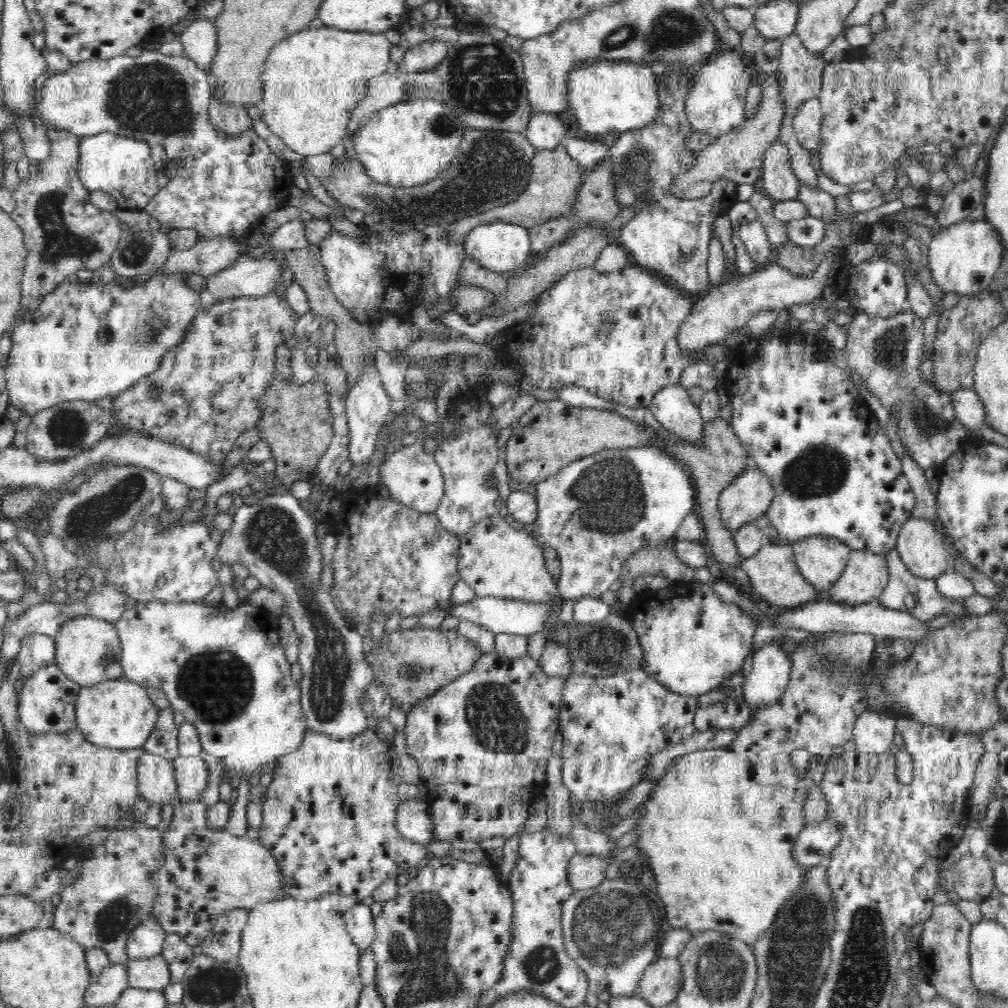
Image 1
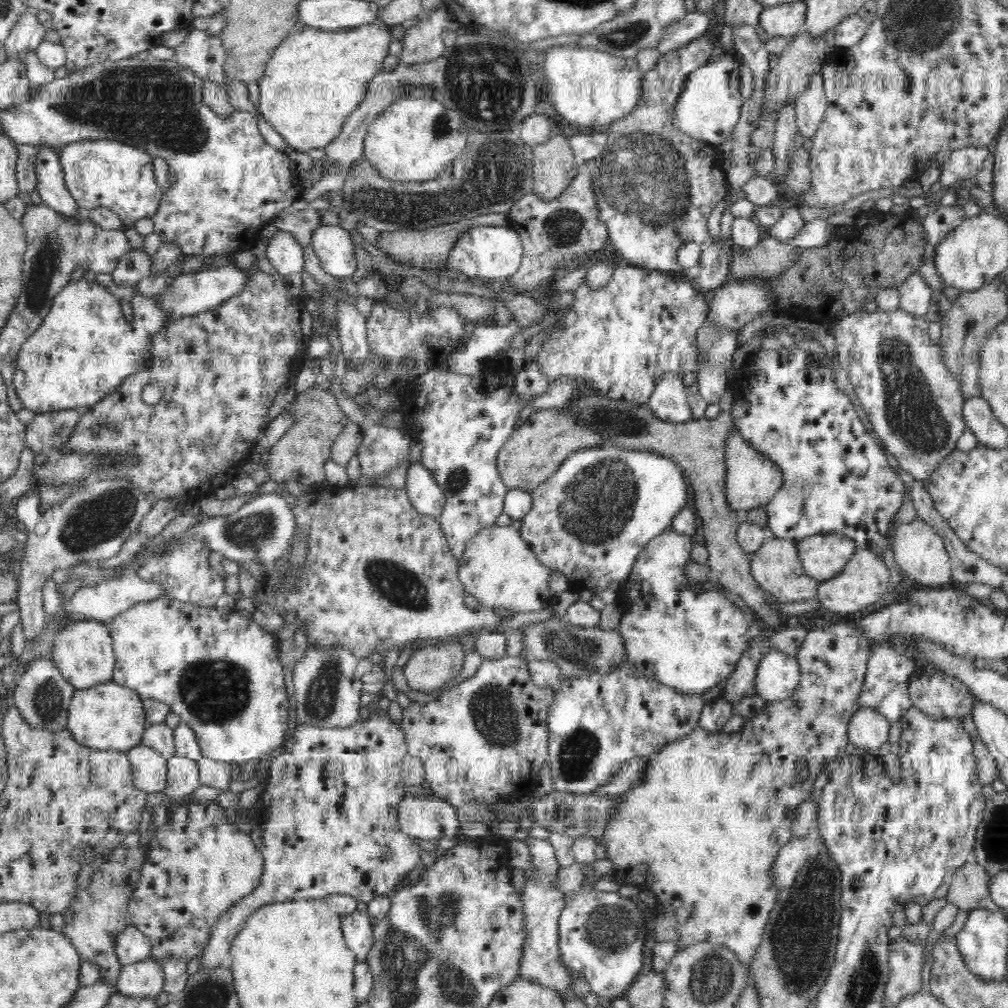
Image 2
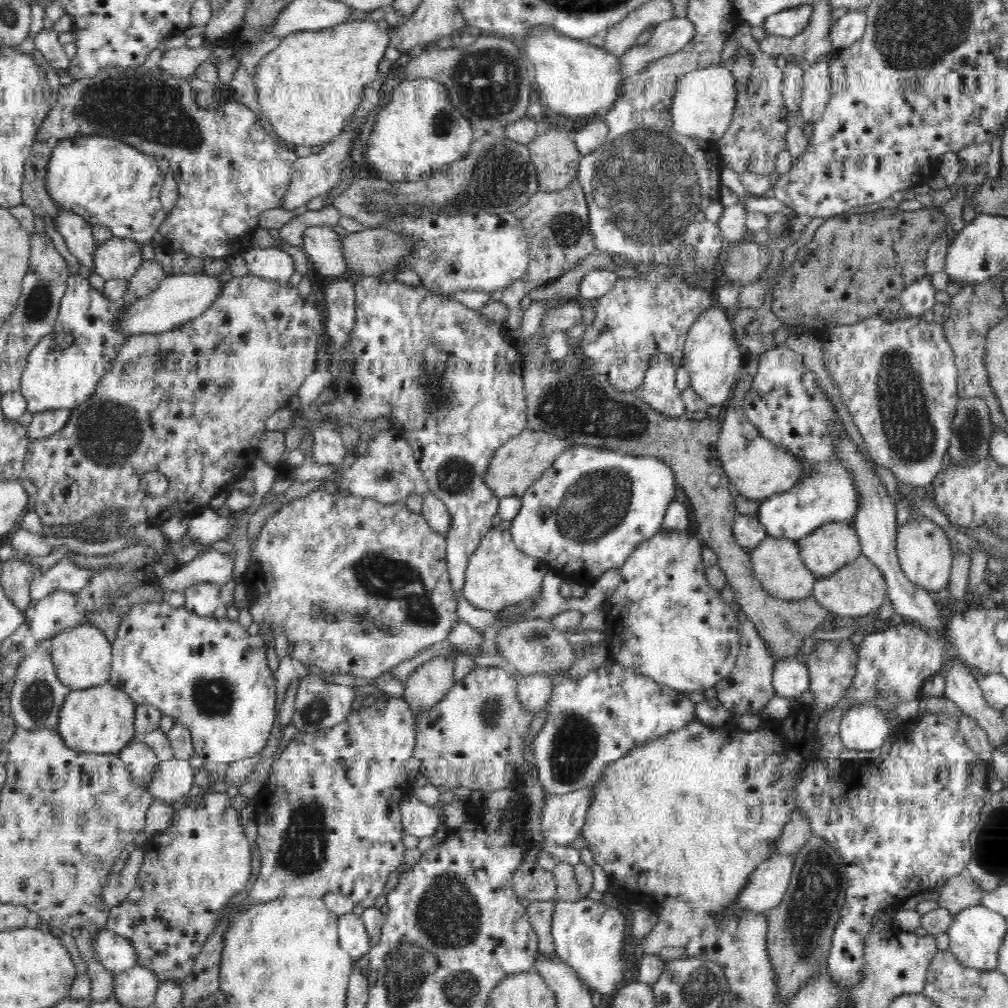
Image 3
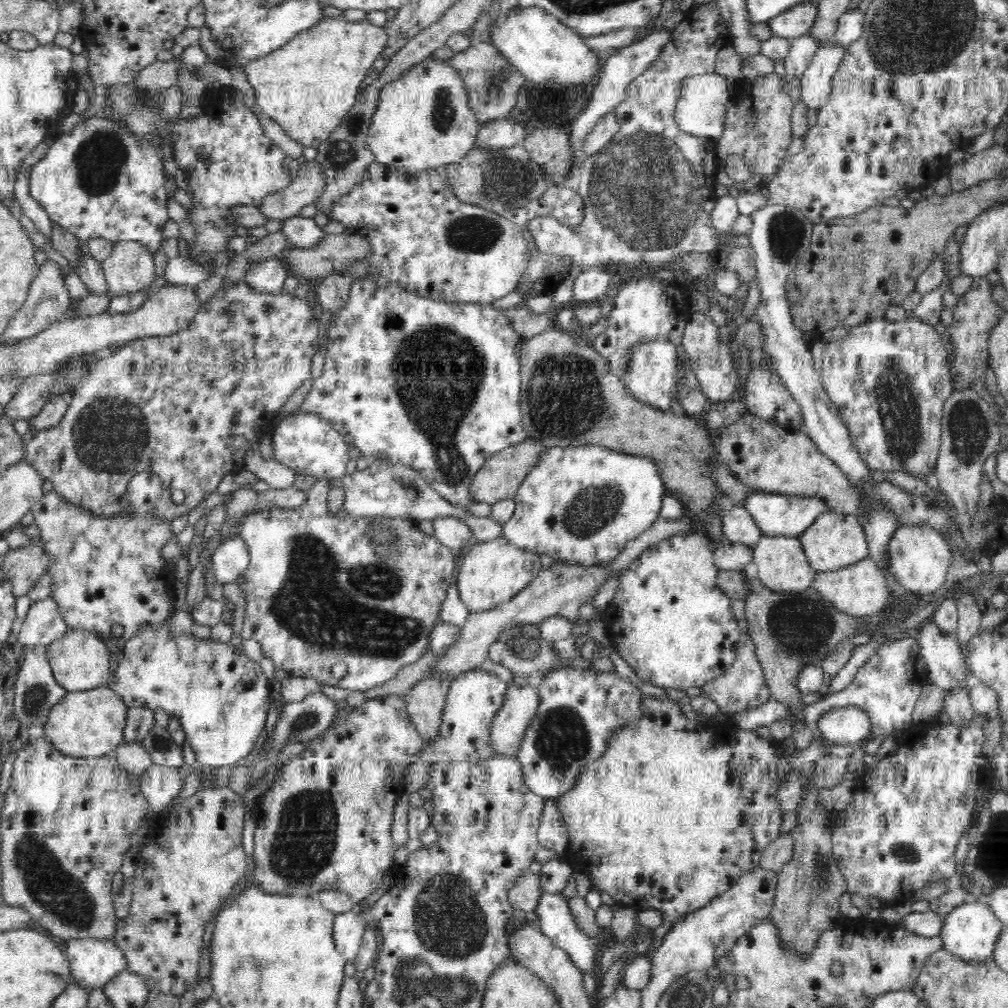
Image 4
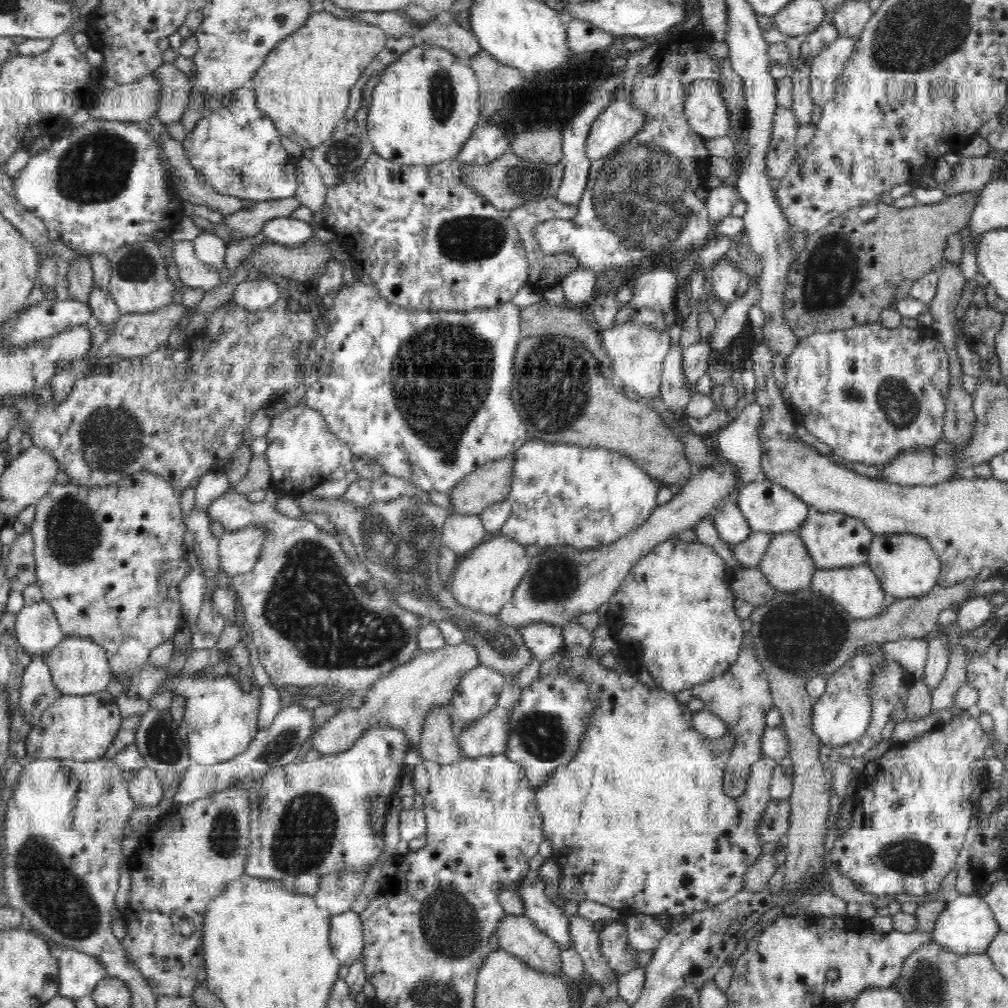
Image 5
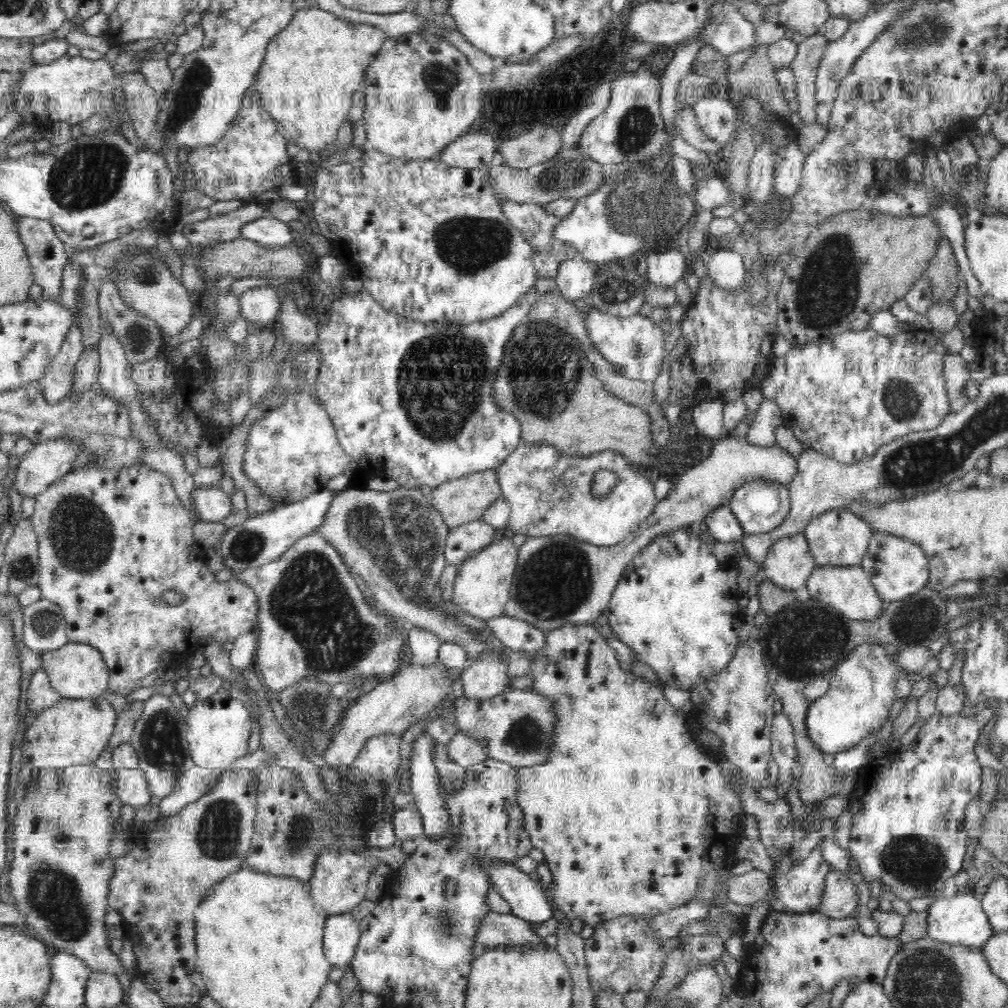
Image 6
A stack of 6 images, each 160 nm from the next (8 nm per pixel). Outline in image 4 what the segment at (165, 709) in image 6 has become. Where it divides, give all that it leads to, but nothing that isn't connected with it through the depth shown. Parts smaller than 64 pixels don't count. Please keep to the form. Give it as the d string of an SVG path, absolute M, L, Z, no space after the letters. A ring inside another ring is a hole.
M155 724L140 743L151 756L153 764L176 769L185 764L182 748L172 740L170 731L164 726Z

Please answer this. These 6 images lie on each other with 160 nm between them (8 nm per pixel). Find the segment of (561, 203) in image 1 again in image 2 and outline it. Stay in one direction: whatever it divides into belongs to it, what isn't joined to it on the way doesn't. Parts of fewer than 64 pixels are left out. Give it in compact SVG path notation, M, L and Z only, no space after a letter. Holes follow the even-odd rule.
M554 136L533 147L533 192L542 200L560 196L576 176L577 166L570 143ZM490 213L476 216L475 218L464 218L458 222L446 225L438 225L424 230L409 231L384 231L378 236L376 248L385 252L395 262L404 264L408 267L415 267L421 269L439 268L447 262L448 253L452 245L456 242L458 235L473 226L480 225L506 225L508 222L506 213Z

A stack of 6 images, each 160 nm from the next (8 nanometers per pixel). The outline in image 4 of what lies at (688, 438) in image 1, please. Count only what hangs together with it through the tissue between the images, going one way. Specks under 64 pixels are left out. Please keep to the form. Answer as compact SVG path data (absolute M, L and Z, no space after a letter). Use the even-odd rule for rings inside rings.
M668 339L644 341L637 344L630 354L628 368L622 376L627 391L641 403L650 405L662 411L669 410L672 391L675 388L675 374L677 372L677 346Z

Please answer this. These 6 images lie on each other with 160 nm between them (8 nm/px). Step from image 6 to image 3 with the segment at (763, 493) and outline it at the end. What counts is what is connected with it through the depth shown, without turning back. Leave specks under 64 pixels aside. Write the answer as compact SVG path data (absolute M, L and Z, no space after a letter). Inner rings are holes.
M782 345L759 354L758 360L742 411L764 439L784 447L792 455L804 459L809 466L800 482L796 482L788 492L759 501L757 517L767 536L797 541L829 522L853 525L859 494L849 470L837 459L833 450L838 432L846 432L846 429L816 374L806 368L800 354Z

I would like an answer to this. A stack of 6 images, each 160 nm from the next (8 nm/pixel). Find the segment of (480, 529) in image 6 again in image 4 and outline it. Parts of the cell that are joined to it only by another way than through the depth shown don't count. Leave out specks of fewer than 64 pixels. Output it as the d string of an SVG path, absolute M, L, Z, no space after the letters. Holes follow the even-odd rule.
M440 516L434 518L432 523L433 536L455 553L460 553L471 541L474 541L470 525L461 518Z

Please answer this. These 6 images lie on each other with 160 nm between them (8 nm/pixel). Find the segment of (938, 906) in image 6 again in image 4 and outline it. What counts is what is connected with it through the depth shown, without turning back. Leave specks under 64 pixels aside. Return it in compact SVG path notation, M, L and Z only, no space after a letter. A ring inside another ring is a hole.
M964 902L956 906L944 919L939 937L943 940L943 948L952 952L965 961L983 961L995 949L995 942L999 934L1004 930L1001 920L983 902Z

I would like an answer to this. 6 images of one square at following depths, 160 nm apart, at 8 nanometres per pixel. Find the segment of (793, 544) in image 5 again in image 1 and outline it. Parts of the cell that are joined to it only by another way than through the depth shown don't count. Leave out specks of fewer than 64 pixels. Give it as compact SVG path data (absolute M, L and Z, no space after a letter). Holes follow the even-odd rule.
M766 541L754 556L743 559L740 568L749 576L753 586L752 591L756 592L759 598L776 605L796 607L808 604L816 598L817 590L800 573L790 544Z

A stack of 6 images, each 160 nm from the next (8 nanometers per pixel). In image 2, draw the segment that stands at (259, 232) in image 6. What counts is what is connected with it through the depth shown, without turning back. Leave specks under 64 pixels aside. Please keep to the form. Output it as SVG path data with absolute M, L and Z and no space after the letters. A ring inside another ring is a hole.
M322 224L316 227L316 230L312 233L309 244L315 250L315 254L320 260L319 264L324 272L327 272L335 278L352 278L353 272L356 270L355 246L352 244L346 228L339 227L338 225Z

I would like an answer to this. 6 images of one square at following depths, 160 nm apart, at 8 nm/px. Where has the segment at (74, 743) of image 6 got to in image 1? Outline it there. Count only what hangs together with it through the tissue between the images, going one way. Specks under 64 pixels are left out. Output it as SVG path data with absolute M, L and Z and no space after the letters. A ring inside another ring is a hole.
M122 676L91 687L81 687L75 704L76 729L88 742L99 747L116 750L140 748L153 733L159 712L146 688Z

